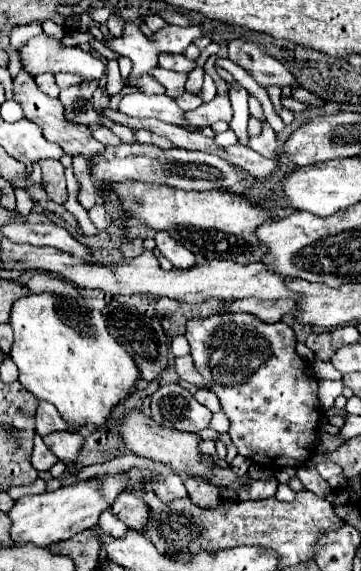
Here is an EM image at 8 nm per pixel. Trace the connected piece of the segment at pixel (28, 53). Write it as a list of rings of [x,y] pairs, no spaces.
[[[39,34],[27,40],[17,50],[17,54],[23,70],[29,76],[37,76],[43,72],[69,72],[77,74],[81,80],[101,80],[107,74],[107,66],[103,60],[95,58],[89,52],[83,52],[79,46],[65,46],[61,40],[47,34]]]

